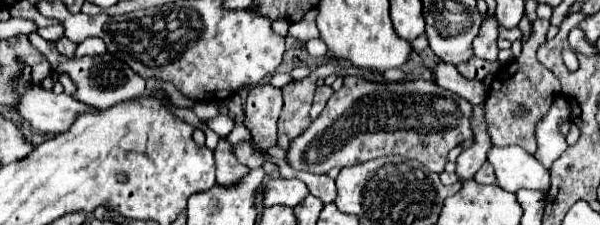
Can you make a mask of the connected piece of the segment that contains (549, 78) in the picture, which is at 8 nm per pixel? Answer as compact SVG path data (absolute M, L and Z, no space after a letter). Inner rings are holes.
M536 19L532 25L532 35L522 43L522 53L516 61L504 63L498 73L494 75L494 81L488 89L486 97L486 111L488 111L488 131L492 135L492 143L498 147L506 145L520 145L528 153L536 153L536 123L544 119L544 115L550 111L554 99L561 93L561 84L555 75L546 68L539 68L536 52L542 43L546 43L546 19ZM518 105L526 107L524 117L514 117L514 111Z

